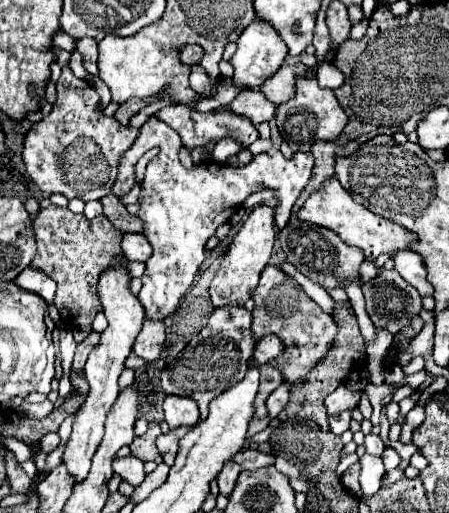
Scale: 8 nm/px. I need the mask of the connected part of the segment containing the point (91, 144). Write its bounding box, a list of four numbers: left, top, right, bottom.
[23,66,137,202]

